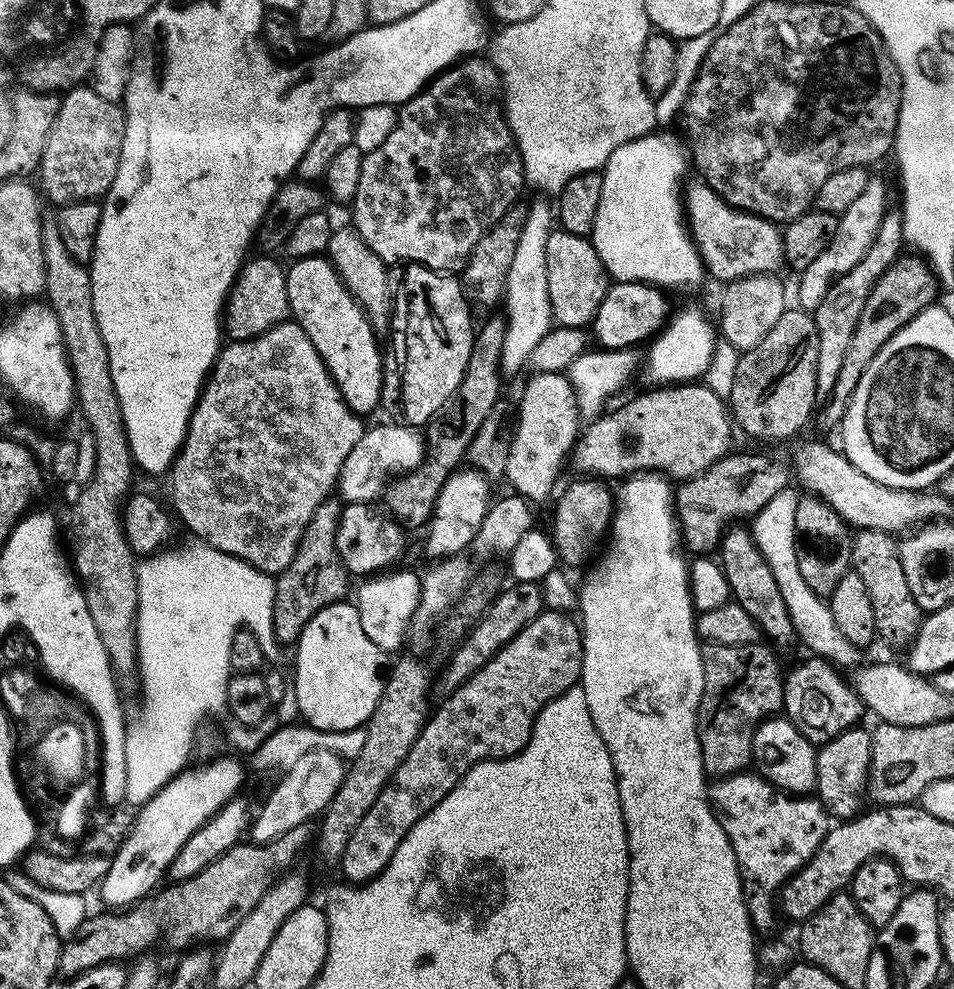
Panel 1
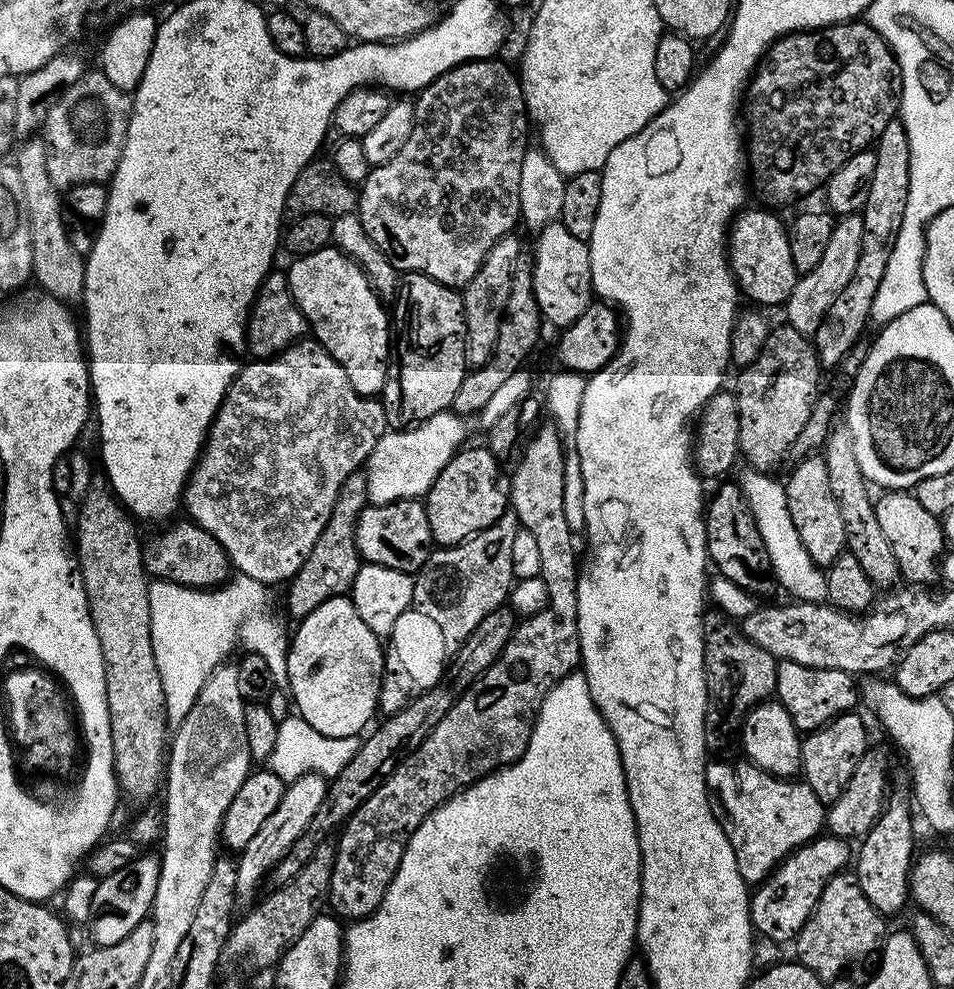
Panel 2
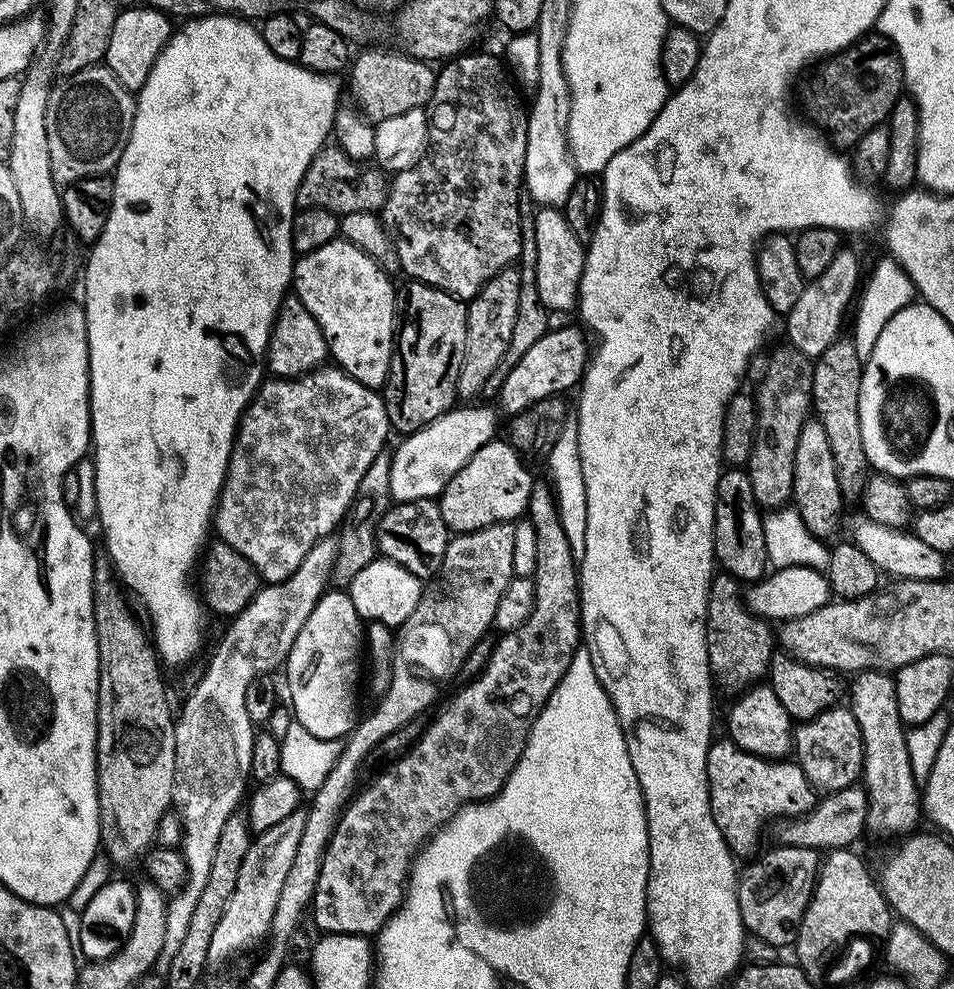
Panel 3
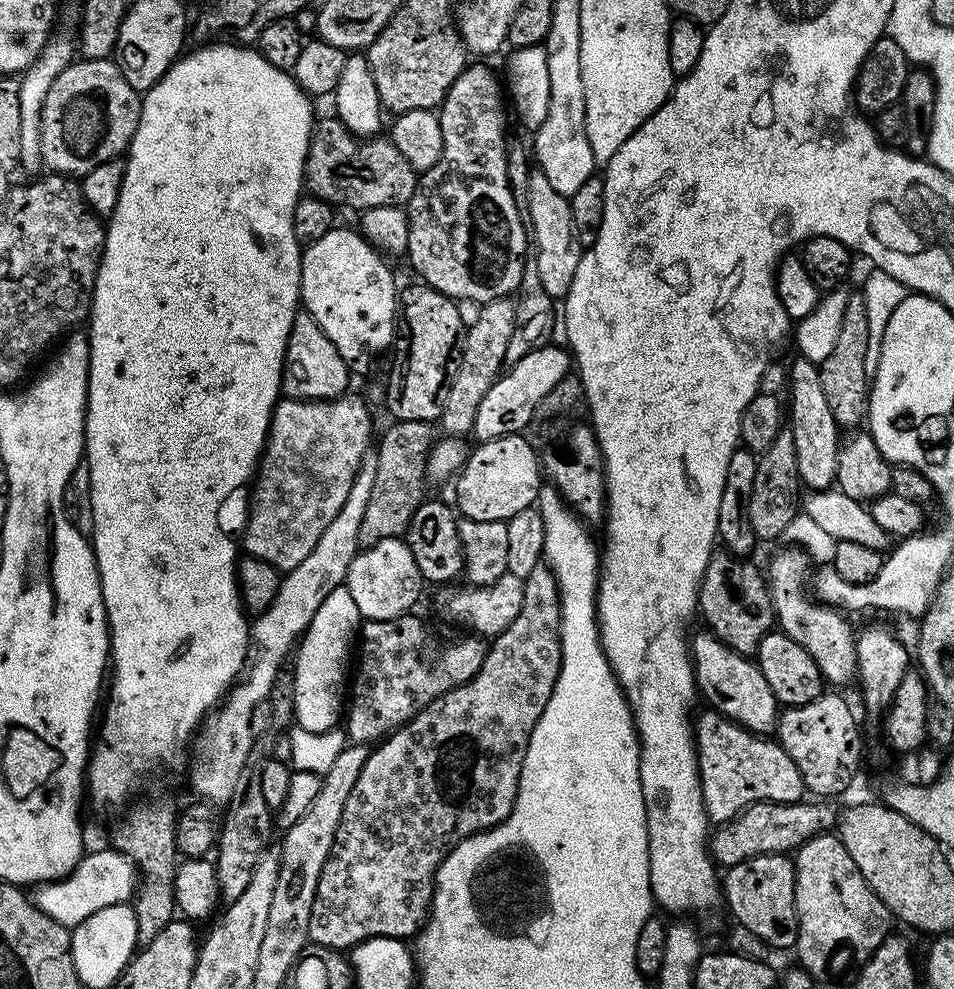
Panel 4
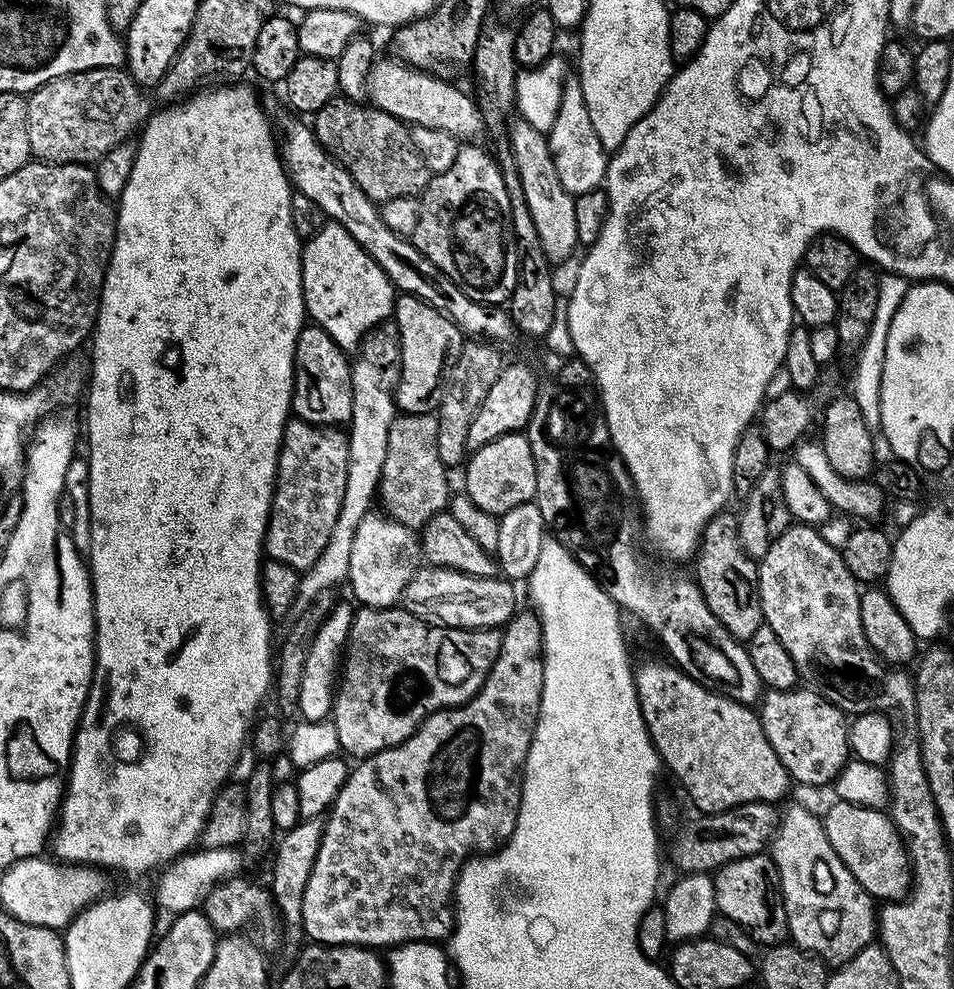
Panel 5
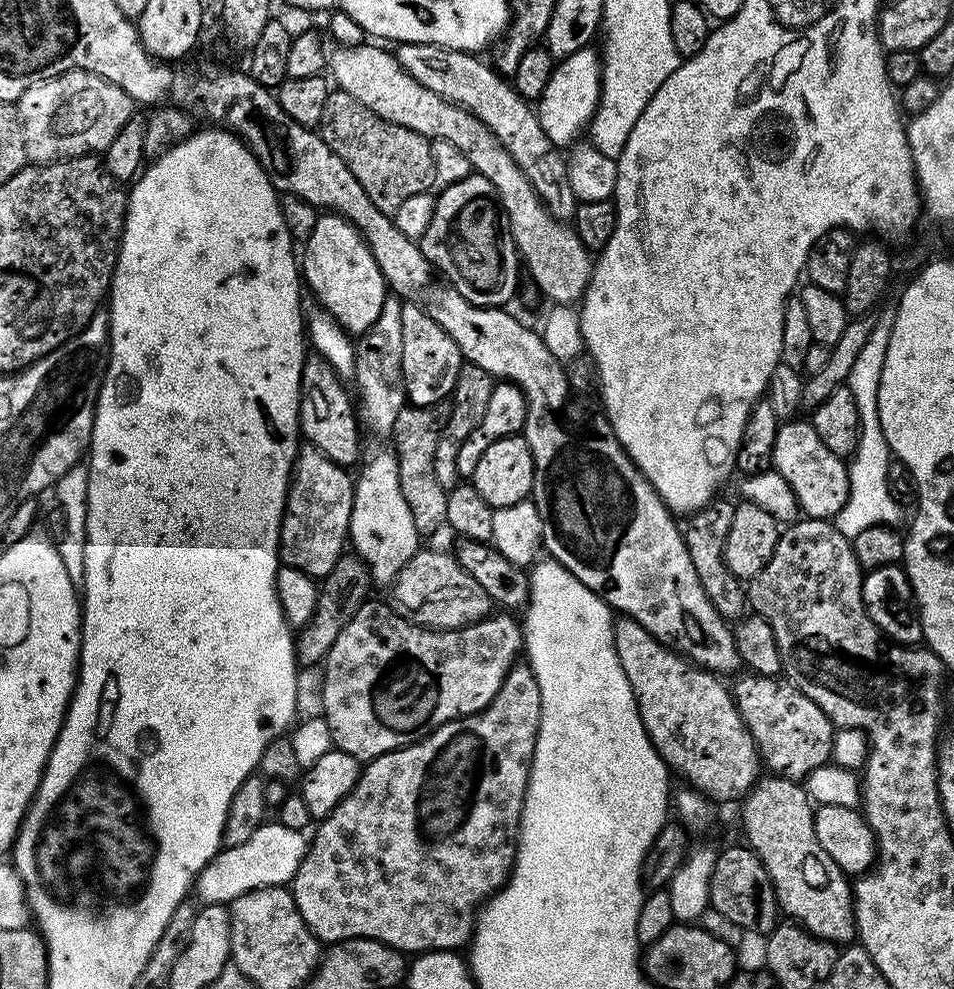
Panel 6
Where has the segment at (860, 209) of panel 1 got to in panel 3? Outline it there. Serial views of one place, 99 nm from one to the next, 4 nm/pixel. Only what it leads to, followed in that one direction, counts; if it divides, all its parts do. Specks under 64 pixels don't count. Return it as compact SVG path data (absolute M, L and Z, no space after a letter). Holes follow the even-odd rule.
M848 248L840 249L833 262L826 266L826 270L818 278L805 283L794 307L785 315L789 345L812 360L824 353L839 339L844 314L855 299L861 278L860 262L855 252Z

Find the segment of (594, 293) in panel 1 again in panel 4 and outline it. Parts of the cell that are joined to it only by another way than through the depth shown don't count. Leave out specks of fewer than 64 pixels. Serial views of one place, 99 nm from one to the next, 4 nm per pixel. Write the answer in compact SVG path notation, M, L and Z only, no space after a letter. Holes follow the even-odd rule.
M532 170L529 174L529 206L533 228L530 240L536 248L538 281L541 290L553 298L567 296L570 286L574 282L574 270L578 270L578 262L582 249L576 241L576 231L572 225L572 215L568 205L569 197L563 196L554 187L546 174L539 170Z

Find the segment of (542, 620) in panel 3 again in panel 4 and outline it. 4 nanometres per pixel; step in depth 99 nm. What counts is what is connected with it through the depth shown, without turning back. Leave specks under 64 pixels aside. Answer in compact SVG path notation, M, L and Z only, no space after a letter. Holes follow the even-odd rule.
M542 562L534 566L534 570L530 570L530 574L524 580L522 610L518 610L518 618L514 618L514 622L510 622L510 626L506 626L506 630L502 630L500 635L487 645L478 674L474 674L470 682L444 693L440 699L432 700L408 723L400 725L395 732L381 739L369 751L362 772L354 782L354 790L350 790L350 798L342 810L342 822L338 822L338 834L334 838L334 846L326 858L326 866L322 866L322 878L318 878L318 894L314 894L314 910L310 910L308 931L308 939L313 945L316 944L320 948L351 950L356 944L375 936L415 937L427 917L428 909L432 907L432 881L436 879L436 871L444 857L448 855L448 849L476 832L484 832L495 824L501 824L510 814L518 794L522 762L526 758L532 731L542 710L546 710L546 702L550 702L550 694L558 682L561 662L560 591L555 574L547 563Z

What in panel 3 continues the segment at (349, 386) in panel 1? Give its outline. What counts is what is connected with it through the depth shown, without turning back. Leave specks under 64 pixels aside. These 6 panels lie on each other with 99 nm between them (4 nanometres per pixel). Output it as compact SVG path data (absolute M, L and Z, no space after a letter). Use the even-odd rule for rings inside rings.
M337 238L326 242L310 254L299 257L292 266L294 294L314 314L314 322L326 338L328 355L350 378L362 382L362 386L383 389L388 375L394 371L394 345L398 335L398 288L392 285L393 277L382 271L358 246Z

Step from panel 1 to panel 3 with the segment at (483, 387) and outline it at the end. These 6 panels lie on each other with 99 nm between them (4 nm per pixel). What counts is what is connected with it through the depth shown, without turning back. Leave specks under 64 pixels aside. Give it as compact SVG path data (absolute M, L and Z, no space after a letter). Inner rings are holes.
M522 190L519 194L519 230L520 230L520 259L518 267L520 269L519 282L519 304L518 318L514 322L514 334L510 338L510 346L507 347L506 354L498 362L498 367L494 369L494 374L490 374L490 378L486 378L486 386L483 390L485 397L495 397L500 391L502 382L506 382L506 374L510 374L510 370L514 370L514 366L518 364L518 360L522 358L522 354L526 354L526 350L530 350L530 346L534 346L534 342L538 342L539 338L545 336L550 331L550 314L538 297L537 292L537 238L534 237L534 218L536 217L536 205L529 194Z

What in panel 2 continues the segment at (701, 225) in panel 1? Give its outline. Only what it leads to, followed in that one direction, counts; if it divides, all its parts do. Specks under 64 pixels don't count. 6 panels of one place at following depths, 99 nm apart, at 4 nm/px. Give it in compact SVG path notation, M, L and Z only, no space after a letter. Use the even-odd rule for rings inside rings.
M745 207L733 219L726 237L728 265L736 278L736 287L745 297L753 300L753 305L778 304L784 306L798 279L794 270L794 257L790 254L790 238L785 221L775 216L775 211L763 207Z

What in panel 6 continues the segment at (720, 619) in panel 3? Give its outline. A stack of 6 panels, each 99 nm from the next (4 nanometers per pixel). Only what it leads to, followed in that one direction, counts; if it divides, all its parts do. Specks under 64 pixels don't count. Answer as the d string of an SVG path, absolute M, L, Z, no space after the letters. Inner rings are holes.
M713 499L711 504L691 513L687 517L688 525L685 523L682 531L690 562L694 562L694 570L698 574L702 590L706 590L706 598L710 598L714 610L718 610L720 616L729 622L735 622L746 612L746 588L724 561L724 543L730 522L734 522L734 504L733 501L720 499Z

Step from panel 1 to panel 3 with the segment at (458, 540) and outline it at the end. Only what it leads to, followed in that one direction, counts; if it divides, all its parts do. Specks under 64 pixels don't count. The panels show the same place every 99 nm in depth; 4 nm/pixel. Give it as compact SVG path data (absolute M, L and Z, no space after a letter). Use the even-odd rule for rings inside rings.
M492 439L481 449L479 449L469 461L452 478L449 484L445 486L442 493L438 497L438 503L442 510L442 518L446 522L449 533L459 534L461 532L473 532L474 530L482 530L491 524L502 524L505 522L515 522L527 513L528 503L530 502L530 494L534 477L528 473L529 465L525 463L516 447L509 444L507 439Z

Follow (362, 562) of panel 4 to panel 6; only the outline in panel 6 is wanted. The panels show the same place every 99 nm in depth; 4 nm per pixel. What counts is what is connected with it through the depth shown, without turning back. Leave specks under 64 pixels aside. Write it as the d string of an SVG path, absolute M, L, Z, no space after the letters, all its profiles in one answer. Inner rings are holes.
M395 451L376 452L368 461L363 461L364 469L361 470L360 476L355 481L354 487L354 506L350 514L350 526L348 527L348 535L350 544L355 555L361 556L364 559L364 565L368 567L369 577L373 581L376 580L384 586L391 585L396 579L397 574L402 570L402 566L406 566L406 562L410 562L410 558L414 558L416 552L421 551L420 536L422 537L421 529L418 527L418 516L412 513L412 508L408 505L409 497L406 495L405 481L400 478L400 460L396 456Z

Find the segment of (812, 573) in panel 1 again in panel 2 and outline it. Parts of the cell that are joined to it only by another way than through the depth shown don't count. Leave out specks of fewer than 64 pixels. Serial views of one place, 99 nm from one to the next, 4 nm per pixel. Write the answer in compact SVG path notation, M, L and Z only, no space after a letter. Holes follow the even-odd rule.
M813 454L795 463L796 469L783 485L790 519L801 539L802 546L817 567L827 570L846 551L846 526L842 526L842 510L836 501L834 490L830 490L830 470L826 470L823 455Z

